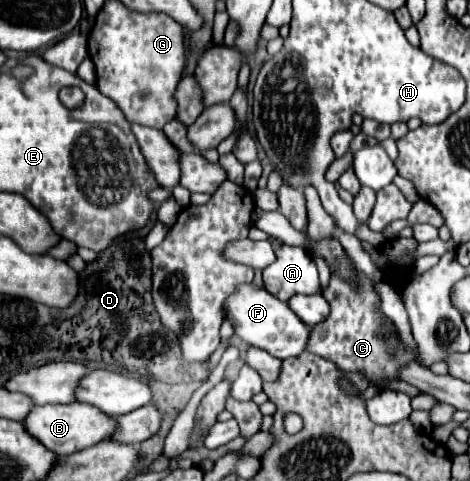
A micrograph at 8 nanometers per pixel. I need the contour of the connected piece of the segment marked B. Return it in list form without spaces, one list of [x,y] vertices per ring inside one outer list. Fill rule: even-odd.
[[[72,402],[72,404],[56,404],[56,406],[34,406],[30,414],[22,420],[22,426],[30,436],[42,442],[50,452],[58,456],[68,456],[72,452],[80,452],[80,448],[90,448],[92,444],[102,442],[114,432],[114,416],[104,416],[96,406]]]

